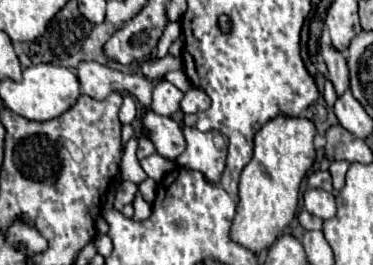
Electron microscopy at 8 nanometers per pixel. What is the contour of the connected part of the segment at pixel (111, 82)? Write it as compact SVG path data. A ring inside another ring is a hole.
M80 62L76 66L76 76L84 94L94 100L104 100L110 92L128 92L140 100L142 106L150 104L150 96L158 80L148 80L146 76L132 76L98 62Z

